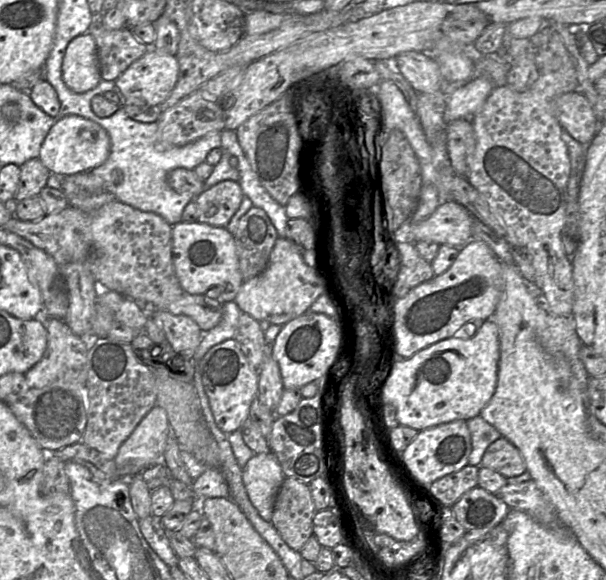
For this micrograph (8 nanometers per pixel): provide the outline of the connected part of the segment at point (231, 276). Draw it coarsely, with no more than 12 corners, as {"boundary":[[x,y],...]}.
{"boundary":[[172,227],[174,272],[184,292],[220,304],[244,281],[226,228]]}

